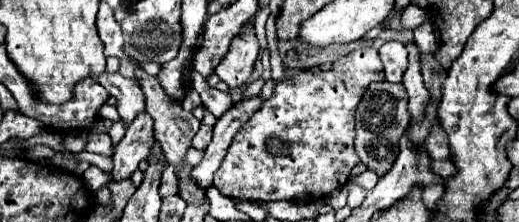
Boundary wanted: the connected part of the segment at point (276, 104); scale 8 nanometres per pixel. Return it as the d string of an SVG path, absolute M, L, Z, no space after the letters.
M270 17L266 23L266 37L270 49L272 77L280 79L274 89L274 95L264 101L264 105L252 115L252 119L238 131L228 153L214 175L214 187L226 195L236 199L262 199L262 201L312 201L330 195L334 189L348 181L348 175L354 165L360 163L354 149L356 105L364 93L364 89L372 81L384 79L384 69L376 49L356 49L346 57L334 61L332 71L324 73L300 73L294 77L284 75L280 55L278 55L278 37L274 19Z

